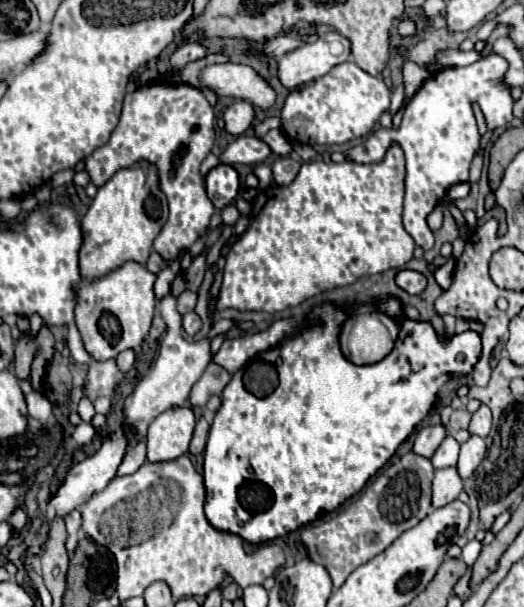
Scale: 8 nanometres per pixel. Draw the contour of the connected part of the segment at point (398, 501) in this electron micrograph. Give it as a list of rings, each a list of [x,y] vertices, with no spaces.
[[[406,452],[398,462],[390,464],[382,474],[378,474],[374,482],[368,484],[366,490],[332,520],[302,528],[300,538],[308,550],[308,558],[324,566],[334,588],[340,588],[358,566],[384,552],[402,532],[414,528],[430,512],[432,478],[432,462],[414,452]]]

